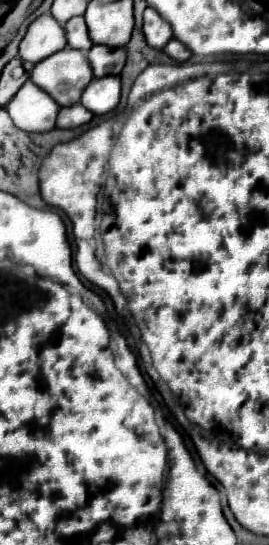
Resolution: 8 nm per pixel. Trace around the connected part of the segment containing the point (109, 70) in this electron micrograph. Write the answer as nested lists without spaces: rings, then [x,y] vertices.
[[[94,44],[88,52],[88,60],[92,64],[94,76],[116,76],[124,68],[126,62],[126,50],[124,48],[108,48],[102,44]]]

